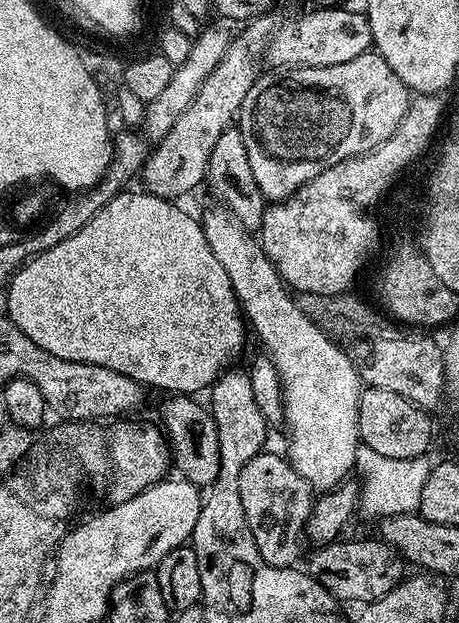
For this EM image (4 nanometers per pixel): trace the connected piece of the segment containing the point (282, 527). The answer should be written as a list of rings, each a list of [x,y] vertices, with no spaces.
[[[261,452],[242,468],[238,492],[242,492],[242,512],[254,536],[256,551],[271,566],[295,567],[305,553],[304,525],[311,516],[314,491],[302,476],[298,476],[287,457]]]

